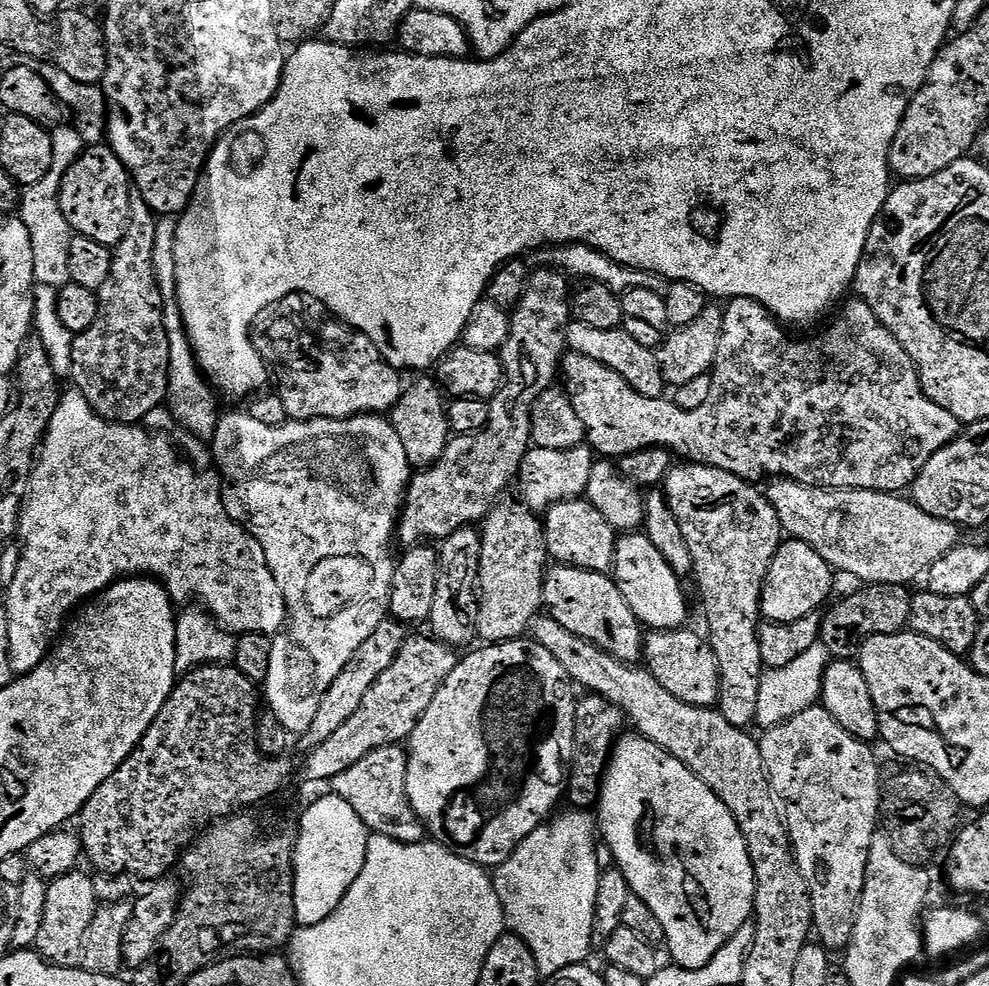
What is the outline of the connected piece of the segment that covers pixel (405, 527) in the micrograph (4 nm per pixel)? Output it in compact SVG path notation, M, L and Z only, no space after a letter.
M538 268L535 269L528 277L528 285L524 291L524 297L517 302L516 307L511 309L510 319L512 321L512 328L508 331L508 337L503 346L498 350L498 359L502 369L502 383L500 389L496 392L495 396L492 397L488 405L488 425L482 429L481 432L475 432L469 436L458 436L453 435L448 441L448 445L445 446L445 452L440 458L438 458L435 465L431 468L426 468L417 471L413 475L412 479L408 481L408 491L404 494L404 507L400 514L398 521L398 540L404 543L405 549L414 548L423 545L425 542L442 542L450 534L454 534L458 530L469 526L476 526L483 521L484 517L487 516L488 511L494 507L501 499L500 496L508 488L508 483L515 481L520 475L520 467L522 462L526 458L528 449L533 447L531 438L531 408L532 404L537 397L541 396L544 391L551 389L554 382L552 379L557 379L558 367L561 365L566 355L566 345L568 343L568 329L570 327L570 321L572 320L572 306L570 303L570 280L569 277L565 276L562 272L555 272L552 268Z

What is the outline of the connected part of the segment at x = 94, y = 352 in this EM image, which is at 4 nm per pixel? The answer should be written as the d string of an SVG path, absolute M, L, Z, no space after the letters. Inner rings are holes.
M133 194L130 198L126 234L122 238L122 242L118 242L114 246L114 251L112 253L110 278L106 278L106 282L102 282L102 286L98 289L99 300L97 302L97 317L88 330L75 335L75 340L73 342L73 362L70 380L76 383L75 391L86 401L86 403L88 403L93 412L101 416L102 419L108 423L130 424L133 426L139 425L146 418L146 414L150 414L150 410L159 408L165 403L168 395L168 339L166 338L164 311L162 310L162 290L158 286L156 271L154 270L154 238L158 234L158 230L156 229L157 219L156 213L150 210L150 206L146 206L144 199L142 199L139 194Z

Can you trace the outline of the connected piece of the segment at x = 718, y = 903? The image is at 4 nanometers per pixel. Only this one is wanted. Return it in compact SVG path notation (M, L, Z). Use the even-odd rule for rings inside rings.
M639 734L632 736L621 735L614 751L611 753L608 767L604 774L604 779L600 785L598 793L598 836L610 851L613 852L615 867L626 878L626 882L632 888L632 895L642 898L650 910L654 910L654 918L662 922L666 949L672 955L671 963L678 968L701 968L706 966L722 950L724 943L731 936L735 936L736 931L744 924L749 923L754 912L756 902L756 875L754 866L750 862L750 850L746 846L746 838L742 838L742 830L738 830L738 822L734 822L734 814L700 778L695 776L686 765L678 762L666 750L662 750L654 742L644 739Z

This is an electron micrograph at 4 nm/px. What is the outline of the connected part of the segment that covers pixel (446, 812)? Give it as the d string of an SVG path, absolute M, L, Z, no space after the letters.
M521 638L511 640L505 644L488 644L480 646L477 652L469 651L468 657L461 659L456 665L456 669L442 682L438 694L434 694L434 702L430 702L430 707L426 714L414 726L411 736L406 741L406 751L408 754L408 769L406 770L406 794L410 806L415 810L416 817L424 825L427 835L435 843L448 848L456 856L466 858L470 862L480 865L485 870L495 869L522 843L528 835L533 832L539 824L545 823L553 815L555 806L566 792L566 773L572 763L572 747L574 746L574 722L578 705L572 697L574 685L568 679L566 670L562 670L562 665L550 650L546 650L537 642L535 638Z

